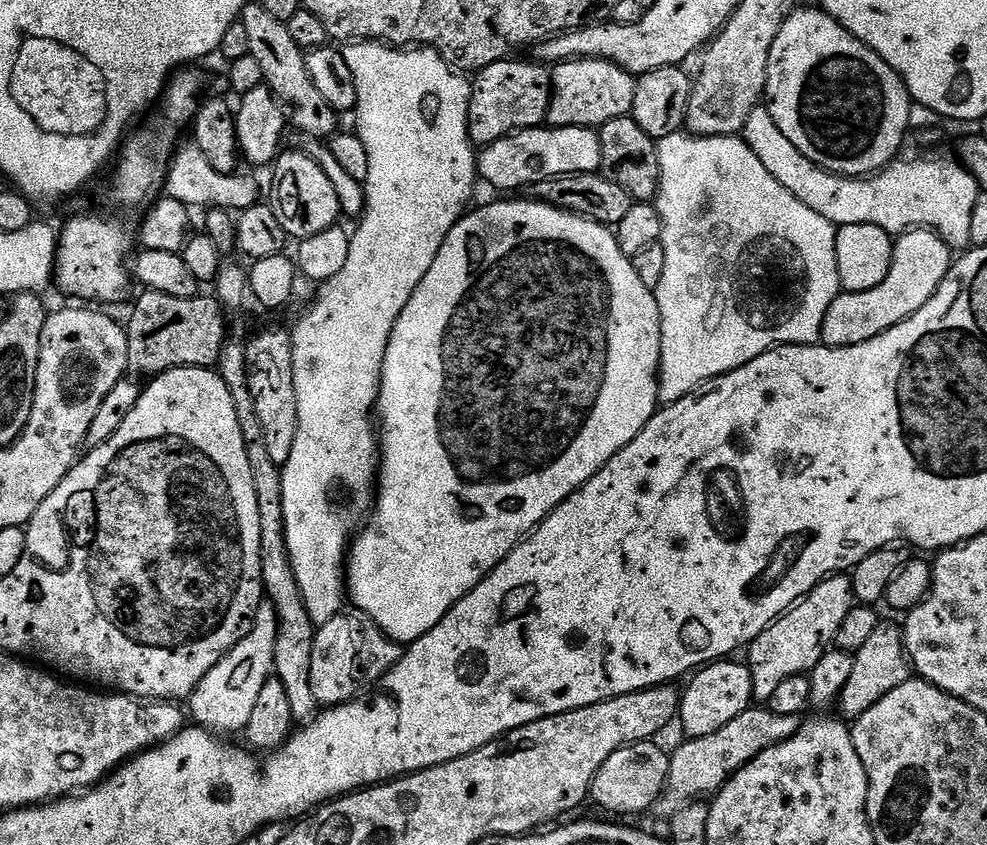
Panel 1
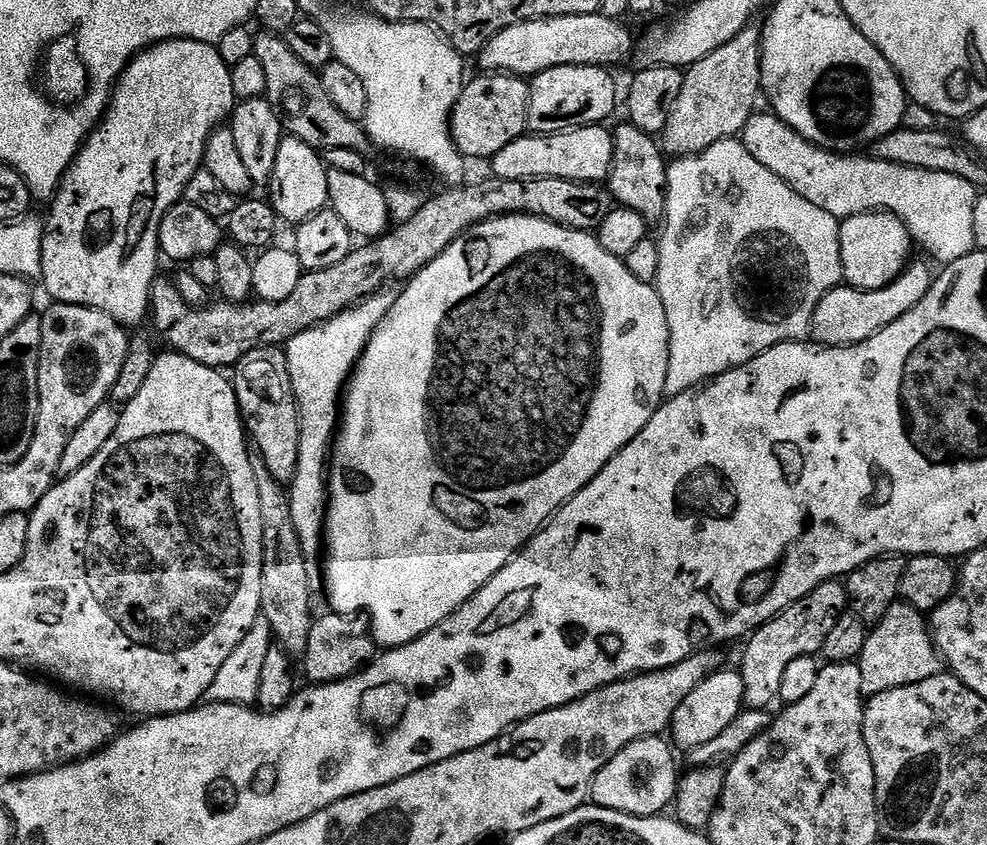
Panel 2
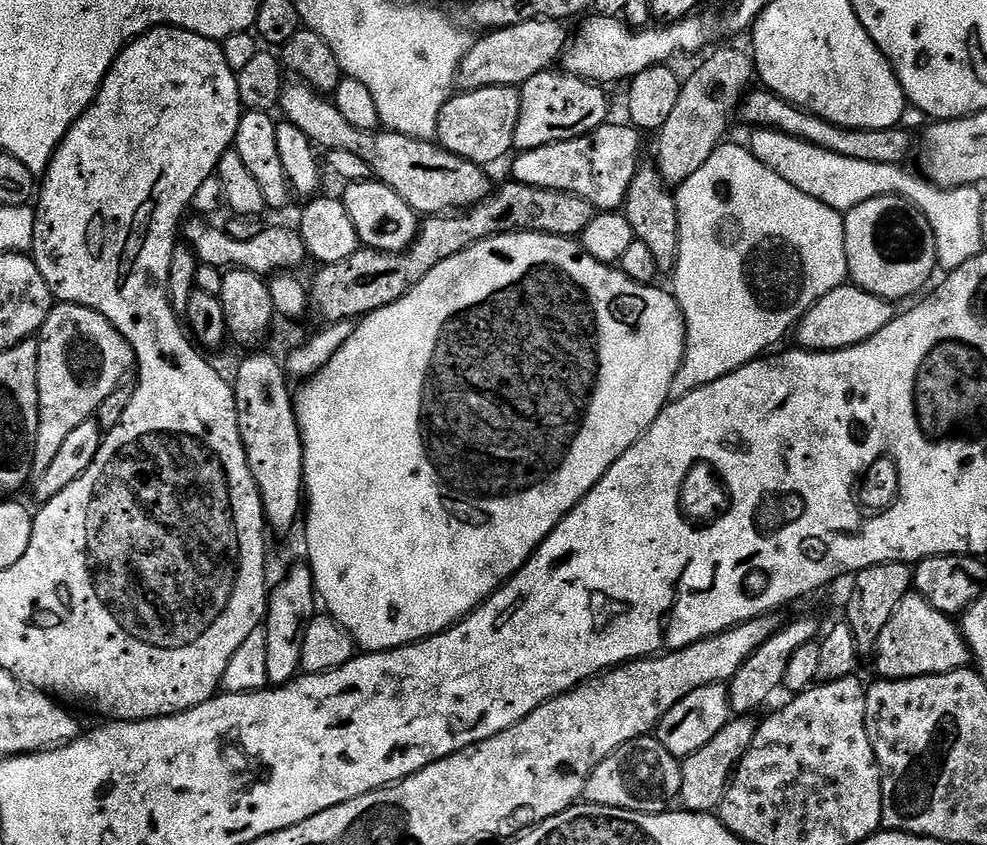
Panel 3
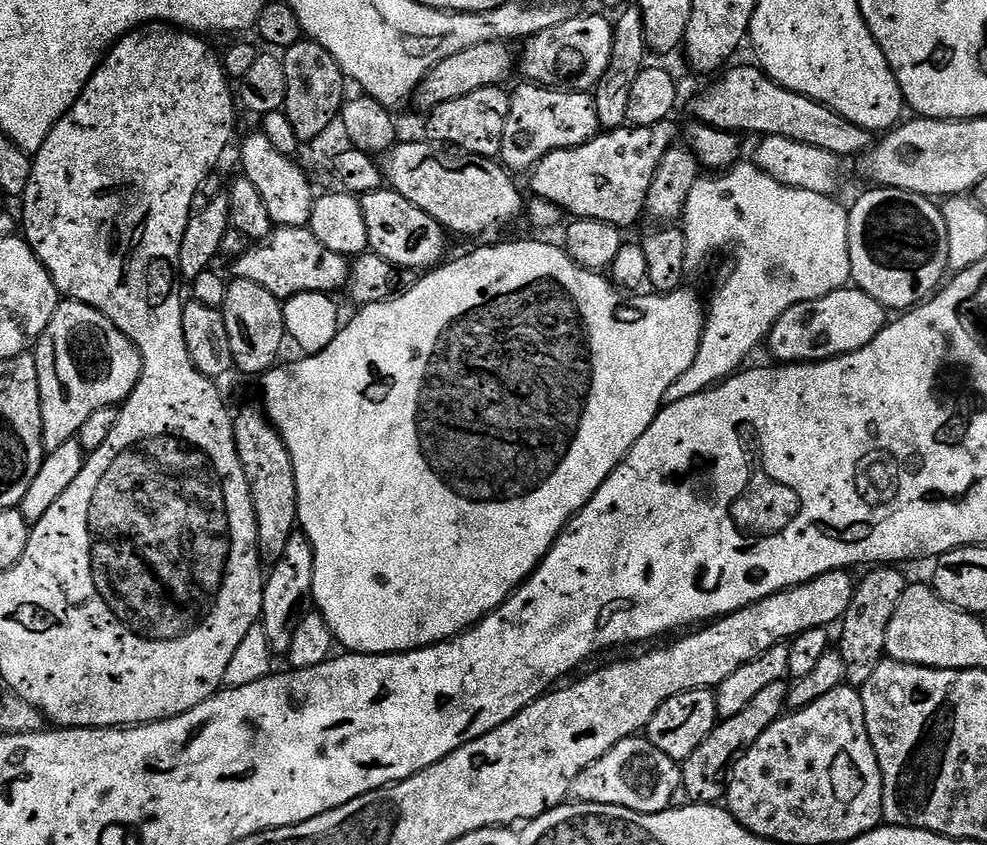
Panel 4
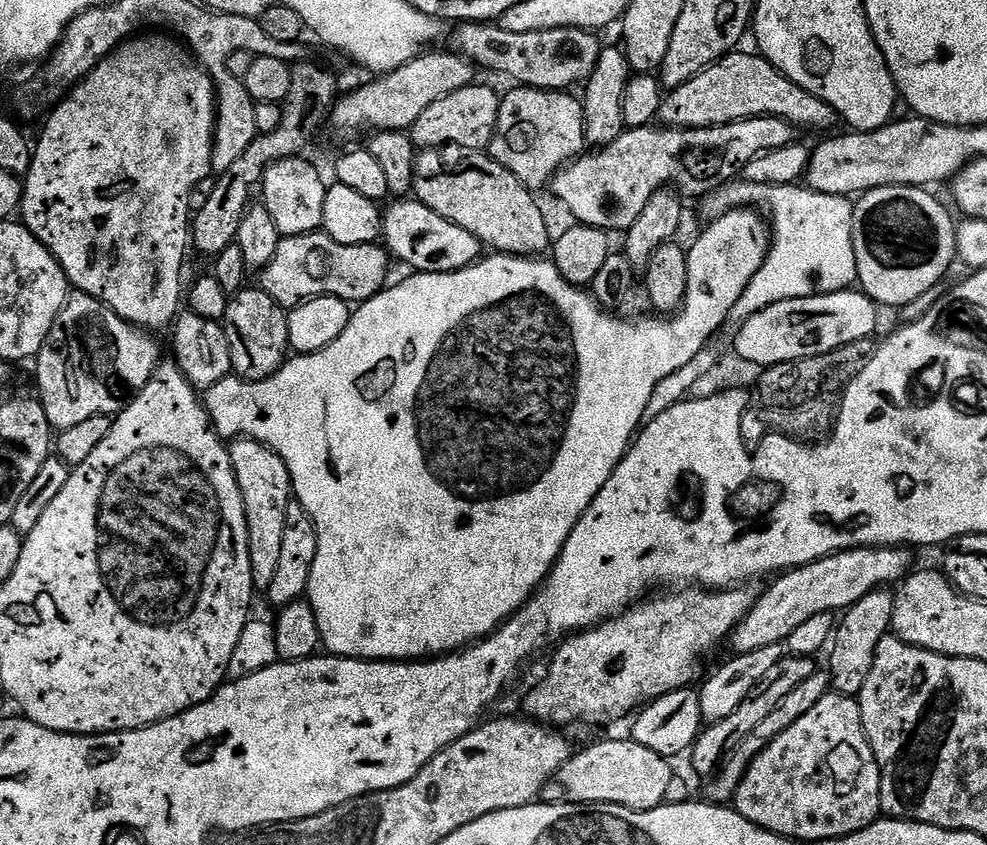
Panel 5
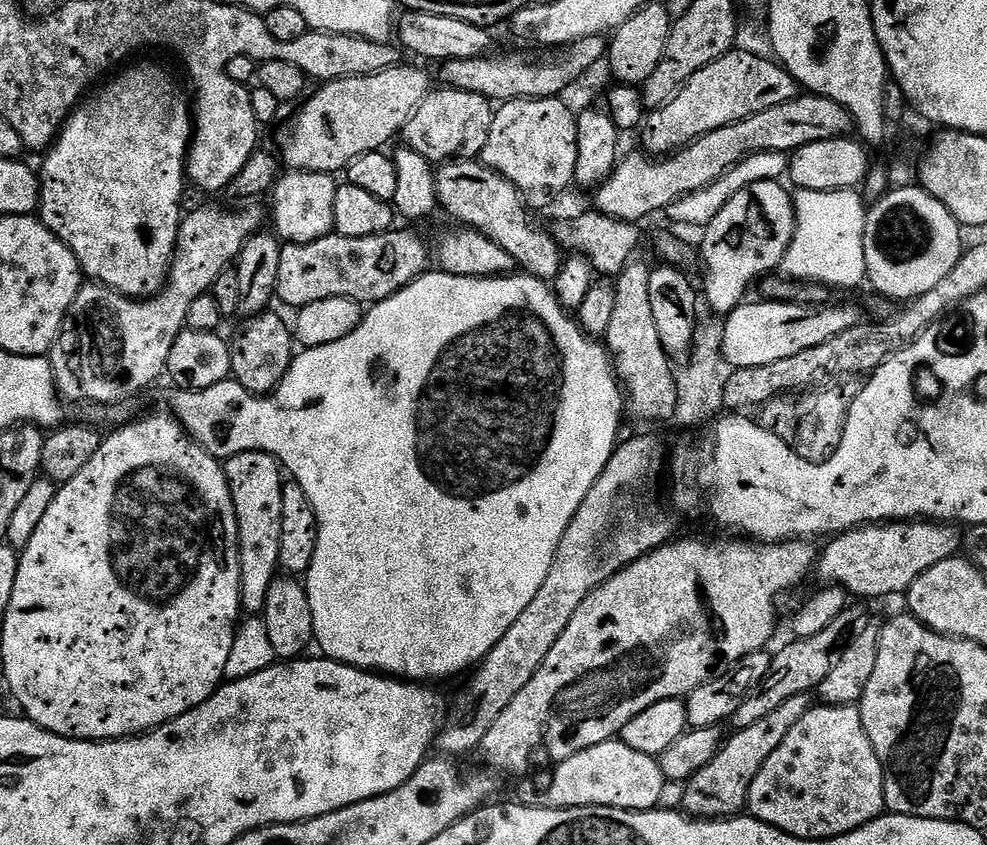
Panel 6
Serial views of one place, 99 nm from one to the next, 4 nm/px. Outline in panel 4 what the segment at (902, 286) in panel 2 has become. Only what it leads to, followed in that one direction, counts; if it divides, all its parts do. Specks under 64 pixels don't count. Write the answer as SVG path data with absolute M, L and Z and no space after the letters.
M855 286L839 288L836 292L826 294L817 300L802 302L798 306L790 306L790 310L786 310L786 314L782 314L782 318L778 318L778 322L774 322L774 326L768 334L766 348L769 348L769 350L772 351L778 359L780 359L780 362L815 362L817 360L831 360L834 356L845 356L845 354L848 352L858 352L860 349L869 344L871 340L873 340L884 328L886 323L886 317L884 316L886 316L885 308L883 308L883 306L879 304L877 300L870 298L870 294L866 294L863 290Z

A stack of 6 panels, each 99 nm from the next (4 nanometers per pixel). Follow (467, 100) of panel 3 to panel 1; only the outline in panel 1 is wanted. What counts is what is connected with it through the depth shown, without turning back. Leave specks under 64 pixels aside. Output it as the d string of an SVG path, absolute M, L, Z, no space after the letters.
M509 58L481 68L471 81L472 93L468 103L468 138L473 145L483 146L498 142L503 136L521 132L523 128L539 128L547 119L548 102L552 92L552 78L543 63Z

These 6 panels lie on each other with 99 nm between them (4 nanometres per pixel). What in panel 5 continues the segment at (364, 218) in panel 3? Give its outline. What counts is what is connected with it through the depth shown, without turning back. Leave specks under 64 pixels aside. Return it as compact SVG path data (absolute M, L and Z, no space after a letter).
M400 198L383 209L382 240L389 253L416 272L457 272L475 264L482 256L482 245L470 230L442 218L415 198Z

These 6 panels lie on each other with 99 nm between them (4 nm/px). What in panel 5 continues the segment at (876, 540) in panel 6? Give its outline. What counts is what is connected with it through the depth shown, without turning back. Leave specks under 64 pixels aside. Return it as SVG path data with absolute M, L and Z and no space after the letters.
M907 547L847 548L813 564L777 575L769 583L773 584L761 596L755 597L746 618L732 632L732 652L745 656L766 646L784 644L790 634L794 634L798 626L810 622L810 618L827 612L843 613L850 606L854 606L858 598L866 598L866 594L892 586L888 584L899 585L904 577L913 571L911 554L913 555Z

